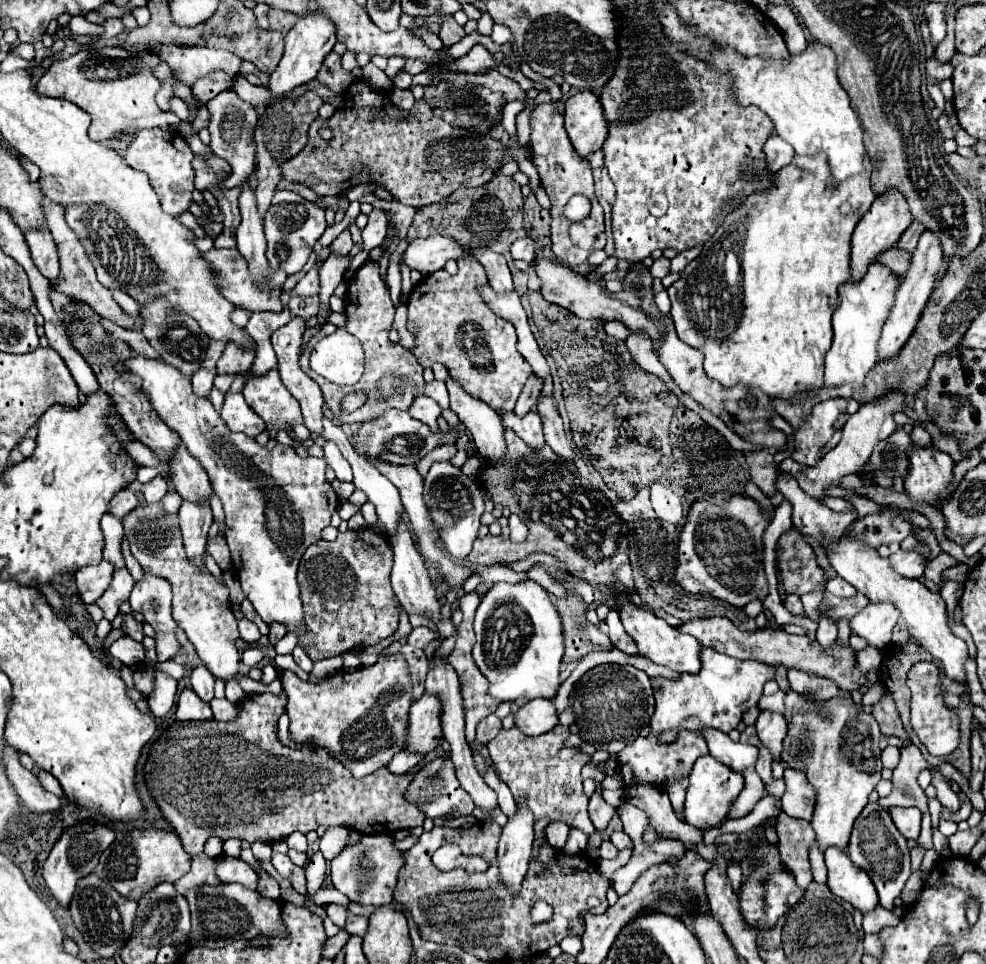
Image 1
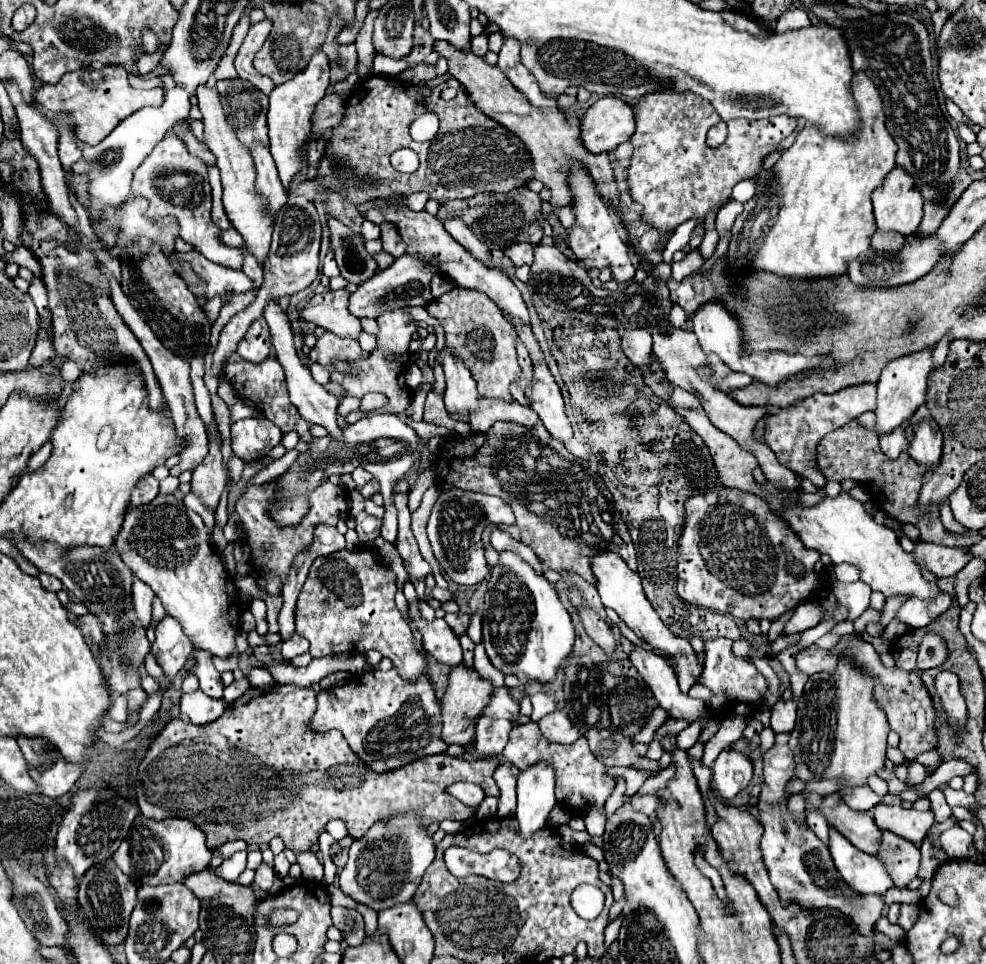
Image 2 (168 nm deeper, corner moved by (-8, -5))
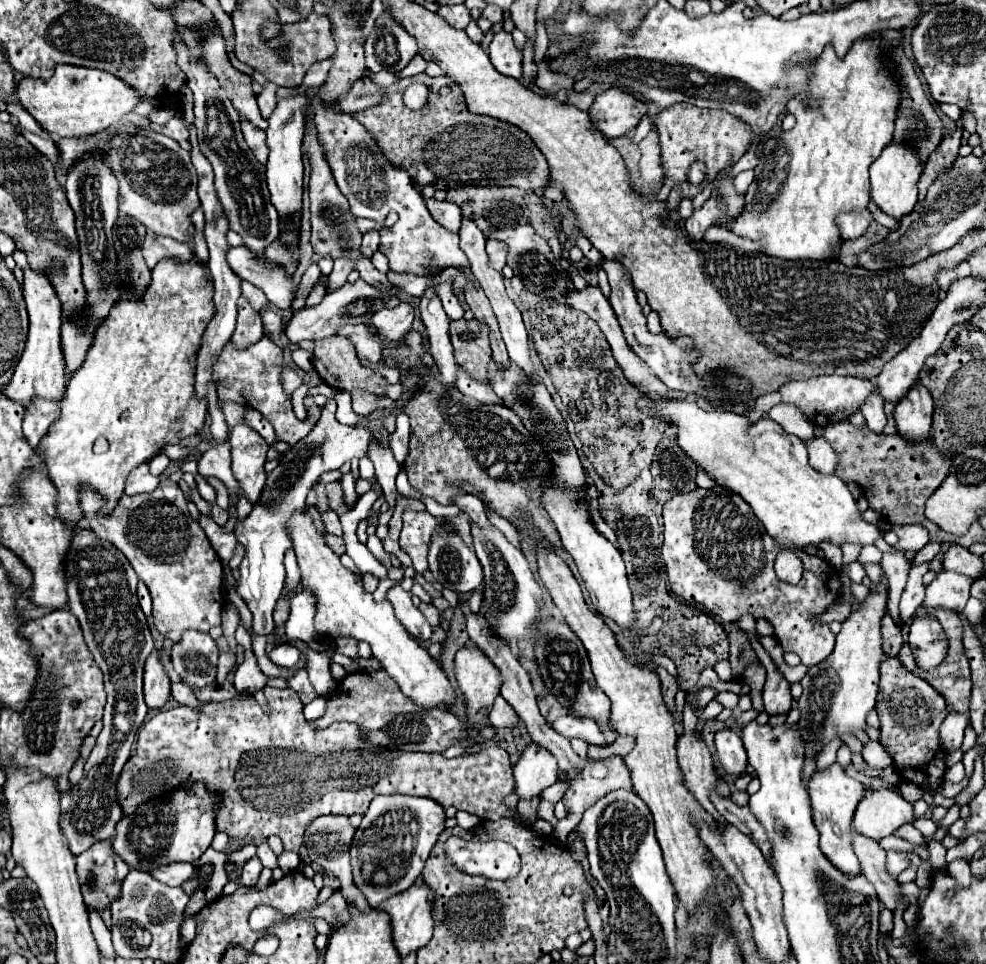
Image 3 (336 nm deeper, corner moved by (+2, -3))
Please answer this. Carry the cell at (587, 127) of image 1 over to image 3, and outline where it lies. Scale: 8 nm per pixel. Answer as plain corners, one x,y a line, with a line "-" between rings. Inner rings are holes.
609,89
595,97
589,117
605,139
615,139
637,127
641,115
647,111
645,103
635,99
633,95
625,95
623,91

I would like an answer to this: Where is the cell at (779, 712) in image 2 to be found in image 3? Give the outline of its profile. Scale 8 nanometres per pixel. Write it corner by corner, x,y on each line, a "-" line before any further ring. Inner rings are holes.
747,633
747,635
749,635
753,651
757,653
759,661
767,669
767,681
765,681
765,687
763,687
765,713
767,715
787,715
791,711
791,707
793,707
793,697
789,693
789,681
785,681
783,675
775,669
773,661
765,653
765,649
761,647
757,635
755,633

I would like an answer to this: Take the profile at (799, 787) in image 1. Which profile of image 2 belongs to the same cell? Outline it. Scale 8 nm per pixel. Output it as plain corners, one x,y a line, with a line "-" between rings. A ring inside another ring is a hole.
833,793
833,795
827,795
823,797
823,803
821,803
821,813
827,817
827,823
833,825
841,835
845,835
857,849
869,853
869,855
875,855
875,841
879,839
879,827
873,823
871,815
869,813
857,813
857,811
851,811
839,797
839,793

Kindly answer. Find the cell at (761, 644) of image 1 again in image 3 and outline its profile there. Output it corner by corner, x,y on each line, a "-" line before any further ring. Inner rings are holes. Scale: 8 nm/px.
889,657
881,663
877,713
881,719
879,743
893,757
899,775
905,781
925,787
925,791
937,791
945,773
945,755
939,753
939,725
947,715
945,699
925,679
907,671
897,657

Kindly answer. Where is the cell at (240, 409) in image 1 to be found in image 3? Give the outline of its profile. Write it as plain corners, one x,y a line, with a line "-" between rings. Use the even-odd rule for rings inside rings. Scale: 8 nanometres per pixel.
239,423
229,429
229,445
233,459
233,475
241,483
245,497
255,503
265,485
265,459
269,445
267,441
251,427

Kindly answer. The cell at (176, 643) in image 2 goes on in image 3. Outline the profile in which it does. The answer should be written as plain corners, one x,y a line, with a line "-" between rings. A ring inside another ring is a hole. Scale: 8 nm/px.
153,651
145,661
145,703
151,709
159,709
169,699
169,677
161,665
161,651

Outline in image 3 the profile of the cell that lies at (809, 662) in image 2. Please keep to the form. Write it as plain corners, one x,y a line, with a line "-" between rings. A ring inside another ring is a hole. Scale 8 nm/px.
721,485
671,497
663,505
663,521
665,539
661,553
675,597
689,605
703,607
723,621
737,621
747,613
755,619
763,617
773,625
773,635
783,651
797,653
807,667
813,667
831,655
835,635
827,625
809,617
823,613
827,605
839,597
839,573
825,579
811,571
829,569
831,565
825,559
797,551
805,565
803,579
797,585
779,581
773,571
773,561
779,551
777,543
767,535
751,507
737,493

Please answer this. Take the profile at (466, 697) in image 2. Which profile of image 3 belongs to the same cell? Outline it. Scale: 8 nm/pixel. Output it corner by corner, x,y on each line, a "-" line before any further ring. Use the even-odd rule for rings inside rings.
475,645
463,647
455,655
455,679
465,695
465,721
483,721
499,695
501,675

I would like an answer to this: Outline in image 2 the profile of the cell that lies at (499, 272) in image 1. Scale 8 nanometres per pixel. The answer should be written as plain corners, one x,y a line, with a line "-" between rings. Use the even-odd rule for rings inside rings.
447,219
447,221
445,221
445,229
447,229
449,235
451,235
453,239
457,239
465,249
469,249
481,263
485,263
485,265
489,265
489,267
499,267
499,261
495,261
495,259
489,257
487,247
463,225
463,221
459,221
459,219

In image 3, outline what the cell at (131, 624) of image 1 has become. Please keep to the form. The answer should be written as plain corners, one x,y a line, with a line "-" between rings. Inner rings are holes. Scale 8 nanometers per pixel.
77,529
63,561
69,611
81,623
89,651
103,671
107,691
103,731
85,763
83,779
73,789
61,793
59,825
73,855
81,855
93,843
107,841
115,835
115,825
123,817
123,809
117,801
117,779
131,757
135,735
147,715
143,699
143,663
149,651
153,651
153,639
135,593
139,579
125,559
121,559
121,571
109,569
111,553
119,551
93,535
93,531

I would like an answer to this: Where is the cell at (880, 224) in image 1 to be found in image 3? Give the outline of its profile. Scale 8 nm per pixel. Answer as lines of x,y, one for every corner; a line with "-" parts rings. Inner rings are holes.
895,143
887,145
887,149
883,149
881,157
871,165
871,199
873,203
887,215
891,215
893,219
901,219
905,215
909,215
913,211
913,207
917,205
917,179
921,175
923,167
921,163
917,163
917,157
913,155
913,151
909,151
907,147
897,147

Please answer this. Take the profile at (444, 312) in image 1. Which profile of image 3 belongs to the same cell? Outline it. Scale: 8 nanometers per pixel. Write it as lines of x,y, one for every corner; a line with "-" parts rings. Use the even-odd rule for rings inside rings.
477,319
451,321
451,343
455,349
457,363
475,379
489,385
487,369
491,363
489,327

